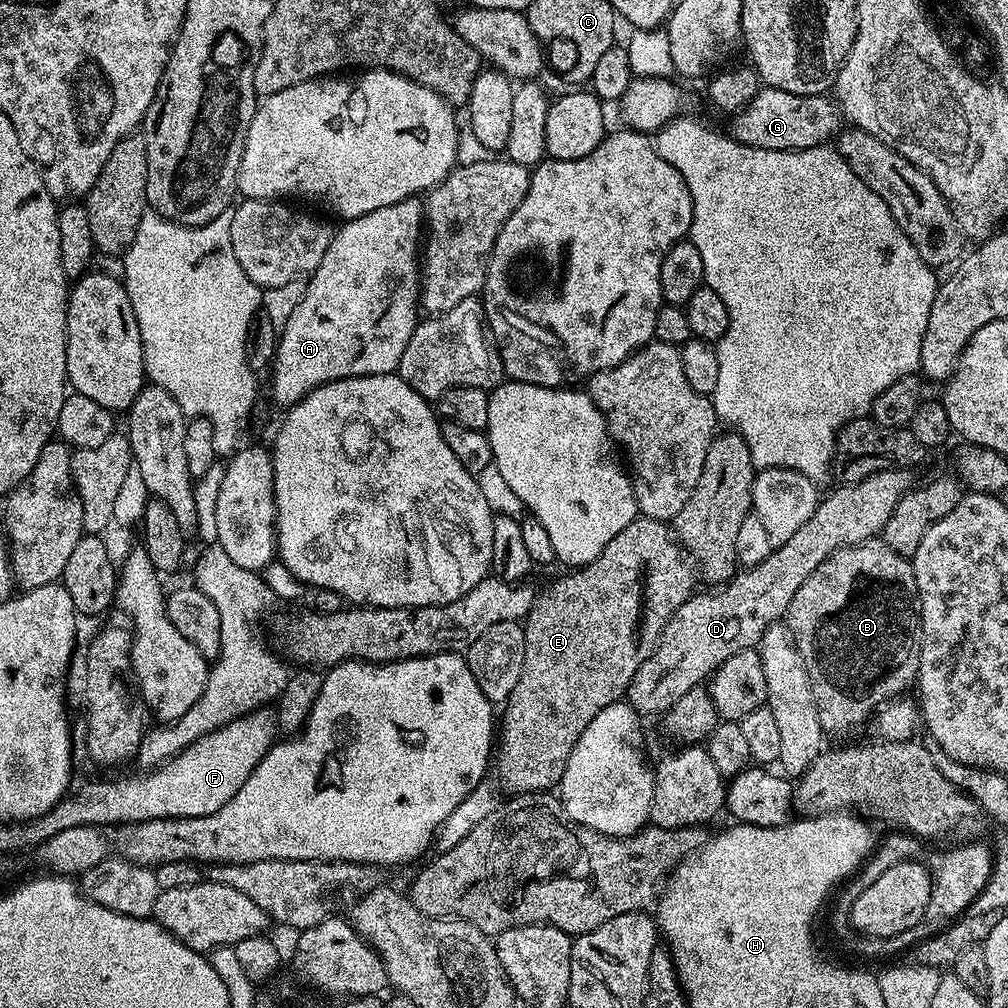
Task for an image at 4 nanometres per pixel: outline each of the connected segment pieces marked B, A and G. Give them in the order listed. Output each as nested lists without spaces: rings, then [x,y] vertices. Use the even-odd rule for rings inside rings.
[[[883,539],[865,540],[863,544],[840,548],[830,554],[830,558],[798,586],[798,594],[794,594],[788,607],[786,627],[806,666],[825,733],[840,736],[843,732],[854,731],[868,715],[871,717],[885,704],[903,697],[907,693],[904,691],[917,683],[922,638],[918,586],[911,559],[890,550]]]
[[[409,198],[382,206],[353,220],[344,220],[341,228],[333,231],[326,255],[307,277],[302,302],[298,302],[294,314],[286,318],[278,332],[276,356],[270,365],[270,373],[272,400],[281,404],[281,409],[291,408],[306,394],[310,394],[310,390],[326,382],[351,376],[386,374],[399,369],[406,342],[410,342],[418,323],[416,310],[418,312],[421,307],[424,219],[425,205],[419,199]]]
[[[767,86],[761,87],[754,99],[731,120],[730,135],[736,143],[783,152],[801,152],[827,145],[842,128],[842,113],[827,95],[795,96]]]

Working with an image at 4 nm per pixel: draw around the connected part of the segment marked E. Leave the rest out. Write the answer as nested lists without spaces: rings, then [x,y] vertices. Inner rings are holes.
[[[637,515],[636,520],[634,522],[630,522],[630,526],[626,526],[626,530],[622,530],[622,534],[617,534],[615,538],[610,538],[610,542],[606,546],[606,550],[602,550],[602,554],[598,554],[598,558],[594,558],[594,562],[590,562],[589,564],[585,564],[583,566],[577,567],[575,570],[569,571],[572,572],[569,576],[560,576],[556,581],[553,582],[552,585],[549,586],[545,592],[541,591],[535,602],[532,604],[531,610],[528,612],[526,619],[523,621],[522,627],[524,629],[524,665],[522,666],[522,678],[518,678],[518,686],[514,686],[514,690],[511,694],[508,695],[506,703],[503,705],[502,711],[504,711],[504,721],[499,721],[498,724],[498,743],[494,748],[494,776],[496,772],[495,779],[499,781],[501,785],[505,784],[506,787],[509,788],[512,794],[521,794],[521,793],[529,793],[529,792],[545,792],[547,793],[549,790],[555,789],[557,785],[559,785],[560,779],[562,778],[562,774],[565,770],[568,769],[568,759],[570,758],[570,754],[576,751],[576,743],[578,742],[578,738],[582,738],[584,736],[584,731],[586,730],[586,726],[590,726],[590,722],[594,722],[594,714],[598,714],[602,710],[606,710],[606,706],[610,706],[611,704],[617,703],[627,693],[628,687],[630,686],[630,682],[634,678],[634,674],[638,674],[638,666],[642,666],[642,662],[646,662],[646,658],[650,658],[650,654],[655,650],[657,644],[660,642],[660,635],[664,633],[664,628],[670,622],[670,618],[674,614],[674,610],[678,610],[678,606],[682,606],[688,601],[688,597],[693,595],[694,587],[692,588],[692,572],[693,569],[690,567],[689,561],[685,559],[682,555],[681,545],[678,543],[673,529],[669,527],[665,521],[662,520],[652,520],[648,516]]]

